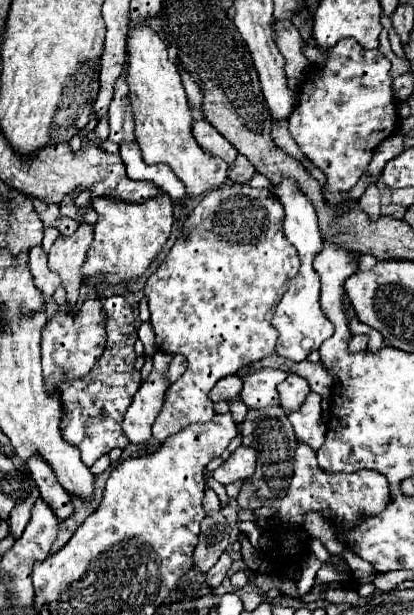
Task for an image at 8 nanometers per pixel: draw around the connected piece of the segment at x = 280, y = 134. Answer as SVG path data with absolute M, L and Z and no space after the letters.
M273 122L273 130L271 130L271 134L273 134L275 144L277 144L283 152L287 152L289 156L297 158L297 160L306 159L301 150L297 148L295 141L291 140L291 134L289 134L289 130L287 130L287 122L285 122L285 126L277 126L277 122Z

